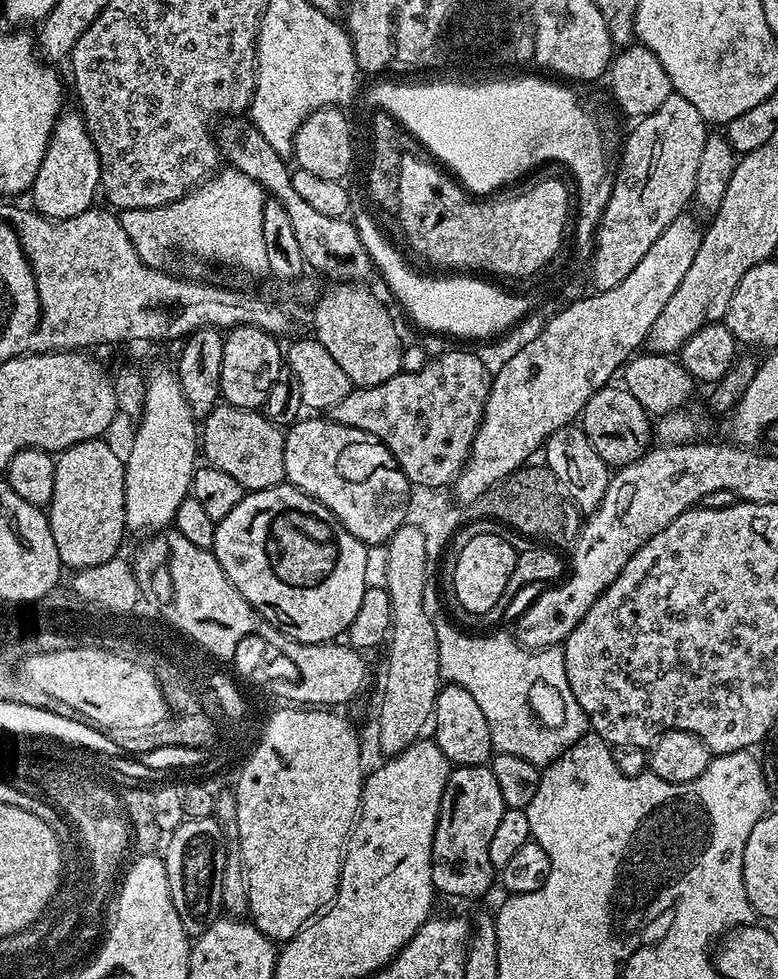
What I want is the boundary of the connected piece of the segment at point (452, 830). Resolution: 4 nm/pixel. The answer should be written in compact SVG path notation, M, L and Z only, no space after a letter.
M462 764L453 767L451 774L446 782L446 790L442 790L442 806L438 810L438 822L434 830L434 838L432 839L432 886L437 893L440 892L444 896L457 896L460 900L472 900L475 896L484 896L491 890L492 884L494 888L494 869L490 862L490 838L494 838L494 830L498 827L498 821L502 818L505 806L502 802L502 789L498 786L498 781L494 779L491 767L483 764Z

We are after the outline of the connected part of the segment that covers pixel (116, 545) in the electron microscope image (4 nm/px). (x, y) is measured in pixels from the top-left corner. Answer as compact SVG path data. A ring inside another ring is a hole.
M97 438L78 442L65 448L55 457L54 498L46 509L48 525L54 534L54 546L58 546L58 558L65 569L79 570L99 566L114 558L121 551L120 543L126 537L124 522L124 465L125 461L107 444L107 439Z

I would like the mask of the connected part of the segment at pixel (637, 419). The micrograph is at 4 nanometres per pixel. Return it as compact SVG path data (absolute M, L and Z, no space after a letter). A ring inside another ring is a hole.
M609 386L598 390L594 398L586 402L582 413L582 427L586 438L590 438L590 446L598 450L598 458L602 458L610 466L634 462L649 451L653 443L651 440L654 440L653 417L642 406L642 402L638 402L638 398L634 398L634 394L630 394L623 386Z

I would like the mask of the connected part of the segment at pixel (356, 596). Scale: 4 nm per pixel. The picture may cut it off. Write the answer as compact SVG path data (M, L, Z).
M282 483L273 488L248 492L226 514L226 518L215 521L214 542L210 549L218 558L226 578L254 606L263 620L268 620L282 634L303 644L327 644L343 637L362 594L370 586L368 580L369 545L364 544L322 502L307 496L300 488L290 483Z

